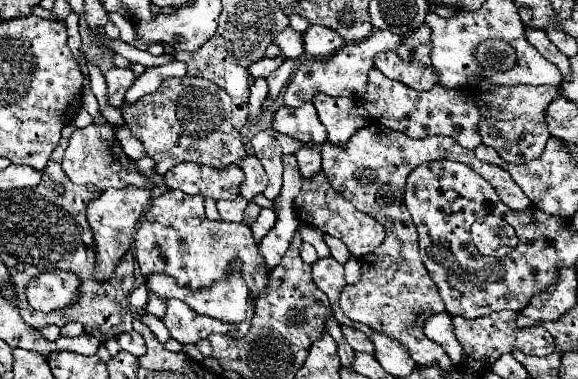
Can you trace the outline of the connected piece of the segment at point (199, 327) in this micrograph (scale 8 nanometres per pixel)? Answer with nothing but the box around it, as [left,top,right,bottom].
[163,299,253,343]

